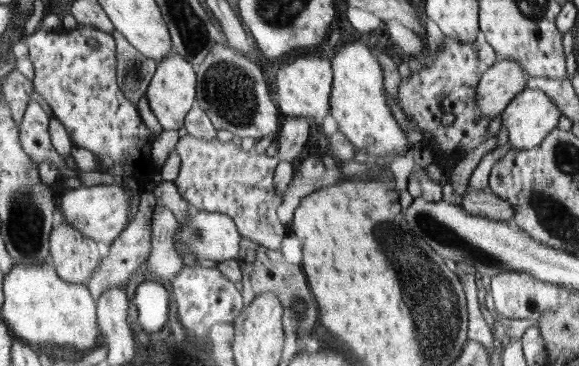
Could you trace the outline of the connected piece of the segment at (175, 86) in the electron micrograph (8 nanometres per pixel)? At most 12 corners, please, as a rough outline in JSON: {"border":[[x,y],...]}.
{"border":[[163,58],[146,100],[164,131],[179,130],[196,102],[196,69]]}

